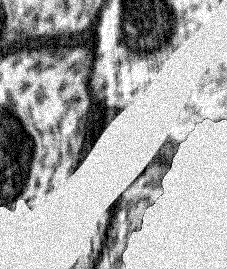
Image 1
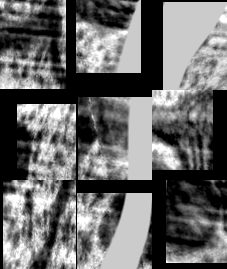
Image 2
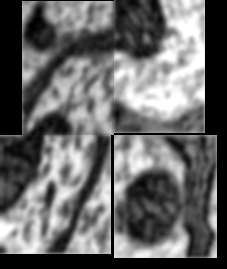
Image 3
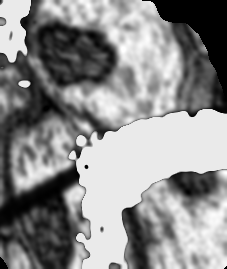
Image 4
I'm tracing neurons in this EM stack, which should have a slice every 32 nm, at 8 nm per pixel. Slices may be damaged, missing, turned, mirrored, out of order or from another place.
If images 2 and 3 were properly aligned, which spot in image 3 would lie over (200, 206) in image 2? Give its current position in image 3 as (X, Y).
(164, 199)

